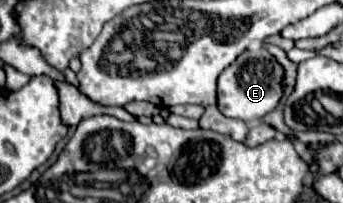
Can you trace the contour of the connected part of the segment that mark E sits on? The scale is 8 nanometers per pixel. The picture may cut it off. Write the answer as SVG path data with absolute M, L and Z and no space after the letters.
M262 46L258 50L246 50L234 64L230 64L218 78L218 108L228 118L244 122L260 120L272 112L284 94L284 68L282 64Z

